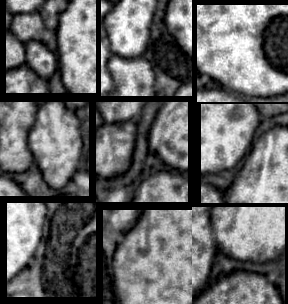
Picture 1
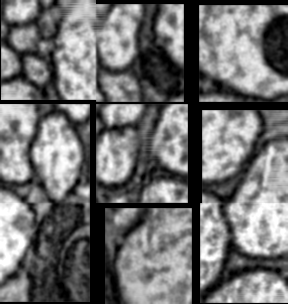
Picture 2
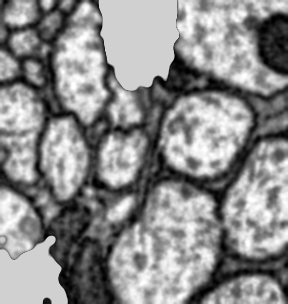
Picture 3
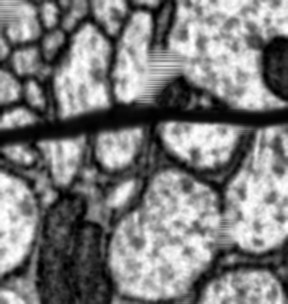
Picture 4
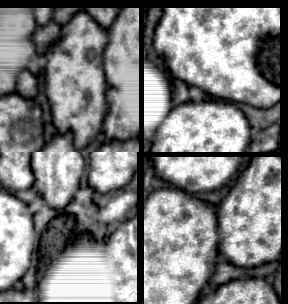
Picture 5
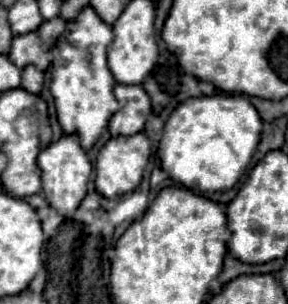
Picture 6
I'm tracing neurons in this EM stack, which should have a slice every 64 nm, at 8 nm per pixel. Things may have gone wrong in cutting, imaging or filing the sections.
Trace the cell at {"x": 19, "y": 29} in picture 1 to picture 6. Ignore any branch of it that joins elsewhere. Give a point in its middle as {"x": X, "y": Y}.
{"x": 26, "y": 51}

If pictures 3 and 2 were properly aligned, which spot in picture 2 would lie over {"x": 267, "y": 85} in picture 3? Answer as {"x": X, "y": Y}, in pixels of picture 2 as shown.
{"x": 273, "y": 89}

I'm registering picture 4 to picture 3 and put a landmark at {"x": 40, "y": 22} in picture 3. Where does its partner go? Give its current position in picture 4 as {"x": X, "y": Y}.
{"x": 42, "y": 37}

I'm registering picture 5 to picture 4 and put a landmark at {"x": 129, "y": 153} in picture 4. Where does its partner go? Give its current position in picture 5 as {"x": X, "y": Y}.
{"x": 124, "y": 173}

